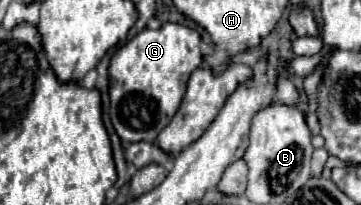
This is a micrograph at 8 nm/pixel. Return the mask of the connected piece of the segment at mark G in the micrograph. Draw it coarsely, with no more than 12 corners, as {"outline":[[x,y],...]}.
{"outline":[[142,30],[110,62],[110,120],[154,142],[202,66],[200,34]]}

